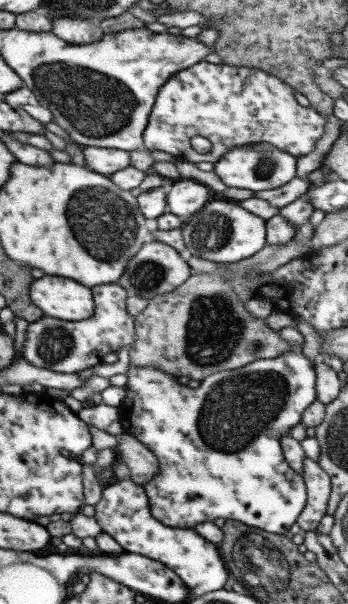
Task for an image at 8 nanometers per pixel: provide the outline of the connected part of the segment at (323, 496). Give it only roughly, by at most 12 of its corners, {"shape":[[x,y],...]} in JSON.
{"shape":[[303,458],[306,502],[295,523],[305,532],[326,514],[329,476]]}

